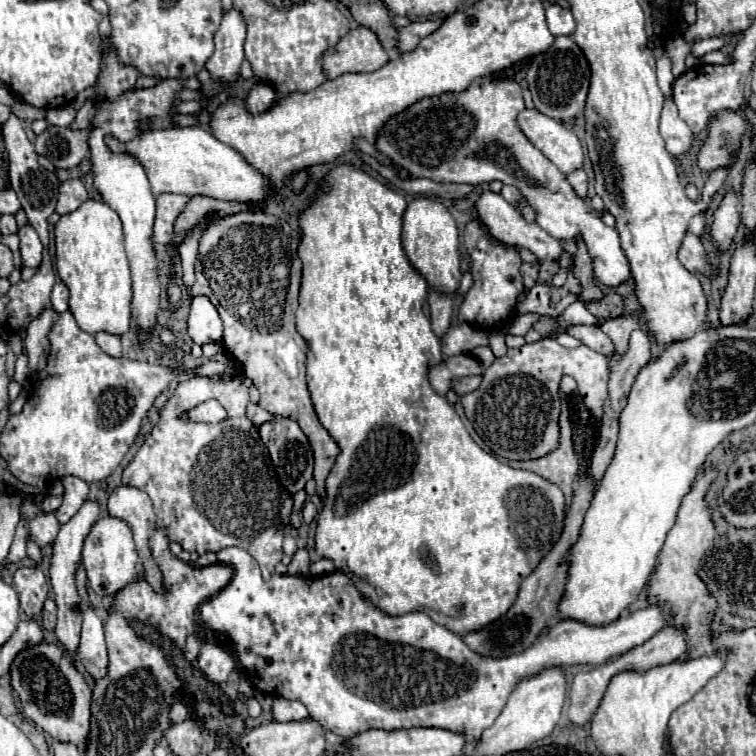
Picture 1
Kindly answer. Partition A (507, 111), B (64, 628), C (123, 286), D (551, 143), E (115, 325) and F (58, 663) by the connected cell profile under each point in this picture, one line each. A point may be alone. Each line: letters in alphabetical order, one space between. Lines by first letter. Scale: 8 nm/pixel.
A
B
C E
D
F

